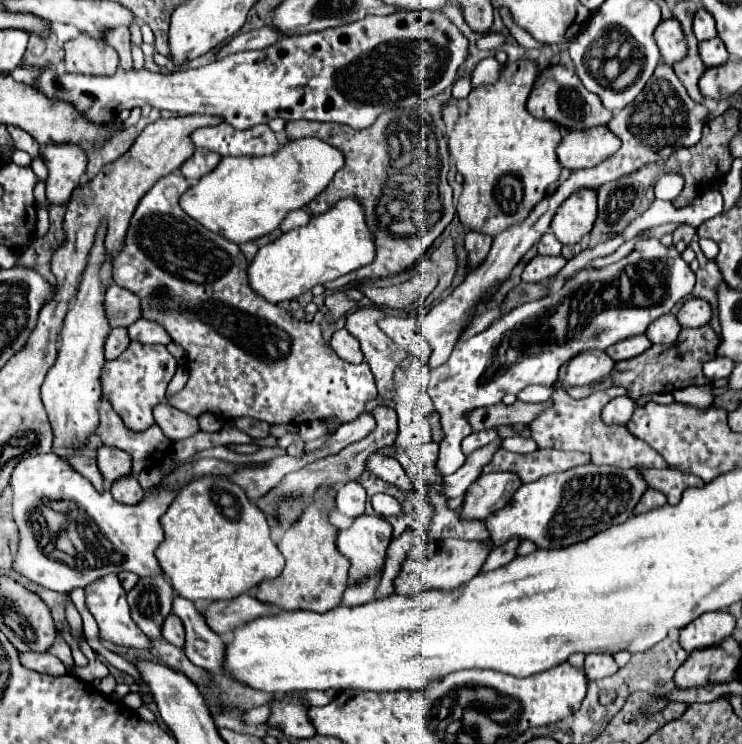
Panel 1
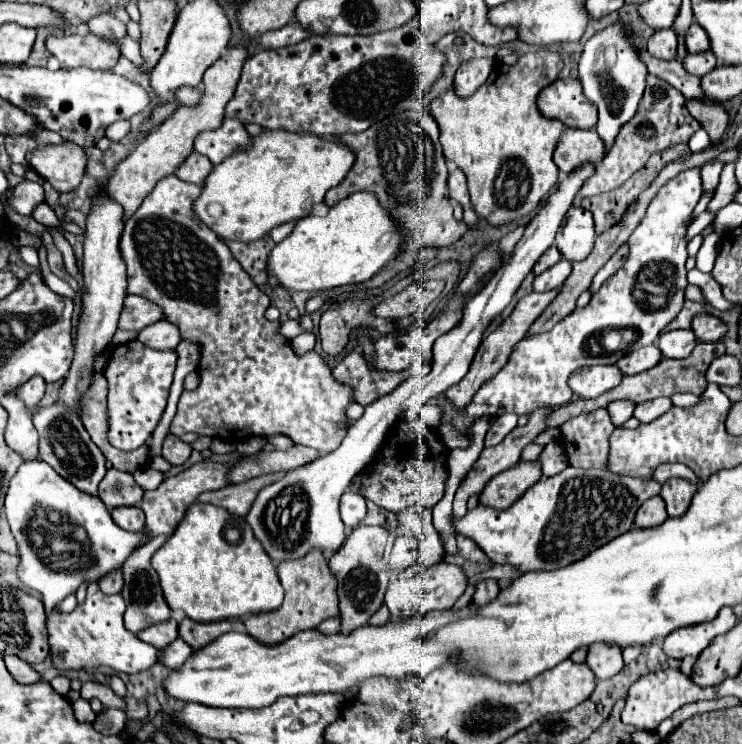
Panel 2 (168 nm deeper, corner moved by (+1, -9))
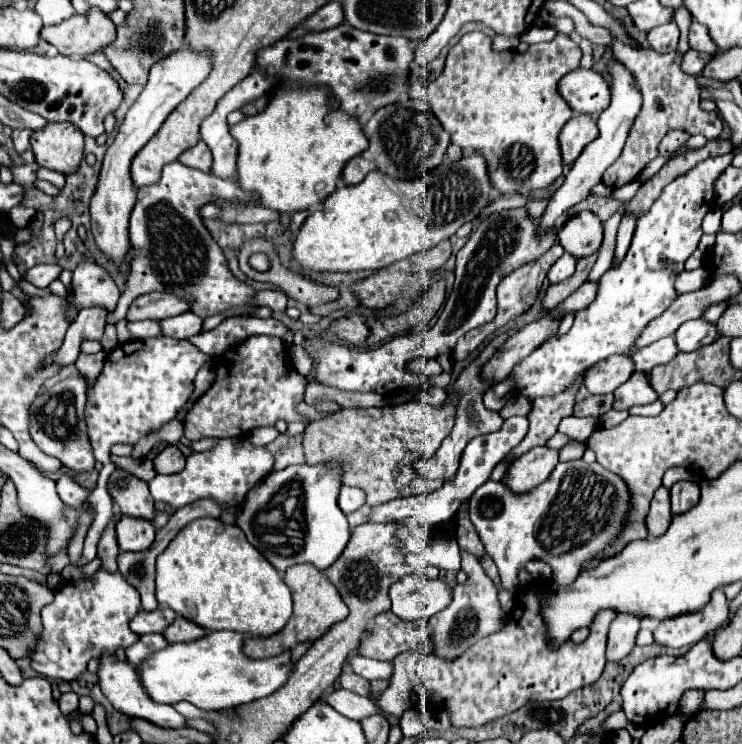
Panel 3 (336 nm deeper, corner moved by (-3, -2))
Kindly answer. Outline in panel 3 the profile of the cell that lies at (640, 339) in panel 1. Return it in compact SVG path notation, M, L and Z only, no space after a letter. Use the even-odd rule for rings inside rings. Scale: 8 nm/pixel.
M665 337L661 341L647 345L645 349L637 351L633 355L633 361L635 361L637 371L649 373L653 367L669 363L677 353L679 353L679 349L677 349L677 343L675 343L675 337Z

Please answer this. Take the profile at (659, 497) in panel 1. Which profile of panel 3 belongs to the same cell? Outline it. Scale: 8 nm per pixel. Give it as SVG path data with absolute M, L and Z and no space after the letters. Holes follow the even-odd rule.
M659 487L653 501L651 501L651 509L647 515L647 529L651 537L659 537L667 531L669 523L673 519L673 513L669 509L669 491L665 487Z

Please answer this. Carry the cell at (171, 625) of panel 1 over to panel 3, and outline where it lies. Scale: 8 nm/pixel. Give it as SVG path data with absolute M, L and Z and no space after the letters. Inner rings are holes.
M163 607L163 609L155 609L155 611L139 611L133 619L131 619L131 629L137 635L145 635L145 633L161 633L161 629L165 629L167 625L173 623L177 613L173 613L173 609Z

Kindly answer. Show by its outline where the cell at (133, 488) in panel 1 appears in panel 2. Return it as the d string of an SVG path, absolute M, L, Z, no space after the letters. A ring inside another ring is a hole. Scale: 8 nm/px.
M117 506L111 510L111 516L125 530L143 530L145 516L139 506Z

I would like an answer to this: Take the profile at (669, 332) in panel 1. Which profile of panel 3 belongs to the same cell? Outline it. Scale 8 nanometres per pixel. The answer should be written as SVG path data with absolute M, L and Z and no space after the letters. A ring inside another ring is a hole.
M691 319L691 321L683 323L675 333L679 351L695 351L695 349L703 347L705 337L707 337L707 345L721 337L717 333L715 323L707 323L705 319Z

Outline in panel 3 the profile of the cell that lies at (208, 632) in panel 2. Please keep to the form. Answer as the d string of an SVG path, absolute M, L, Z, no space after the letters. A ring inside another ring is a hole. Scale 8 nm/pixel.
M177 617L165 631L163 637L169 643L179 643L179 641L195 641L201 639L205 635L205 629L197 629L197 625L189 625L189 621L185 621L183 617Z

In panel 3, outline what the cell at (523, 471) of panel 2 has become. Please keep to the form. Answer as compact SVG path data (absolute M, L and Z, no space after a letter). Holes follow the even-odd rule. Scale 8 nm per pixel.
M533 447L531 451L513 461L513 465L503 477L503 483L515 493L525 493L541 485L541 481L545 481L551 475L555 465L559 463L557 457L559 457L557 449Z

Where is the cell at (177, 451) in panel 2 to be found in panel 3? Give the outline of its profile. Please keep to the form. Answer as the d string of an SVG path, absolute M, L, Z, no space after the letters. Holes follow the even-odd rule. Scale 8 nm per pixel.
M177 445L163 449L153 459L153 469L157 475L173 475L173 473L179 473L183 467L185 467L185 455L179 451Z

